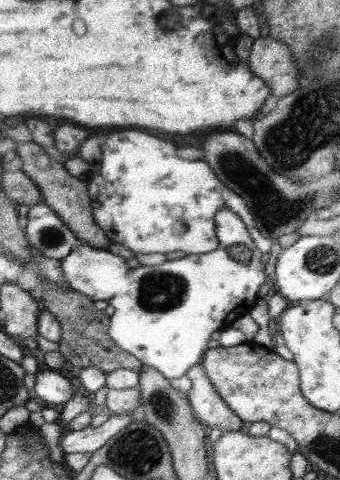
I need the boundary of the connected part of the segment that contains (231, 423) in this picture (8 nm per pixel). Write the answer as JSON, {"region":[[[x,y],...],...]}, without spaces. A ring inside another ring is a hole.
{"region":[[[201,363],[193,365],[185,376],[192,382],[187,398],[196,420],[203,423],[207,429],[219,427],[222,432],[244,429],[246,423],[242,422],[232,409],[228,408],[221,395],[218,395]]]}

